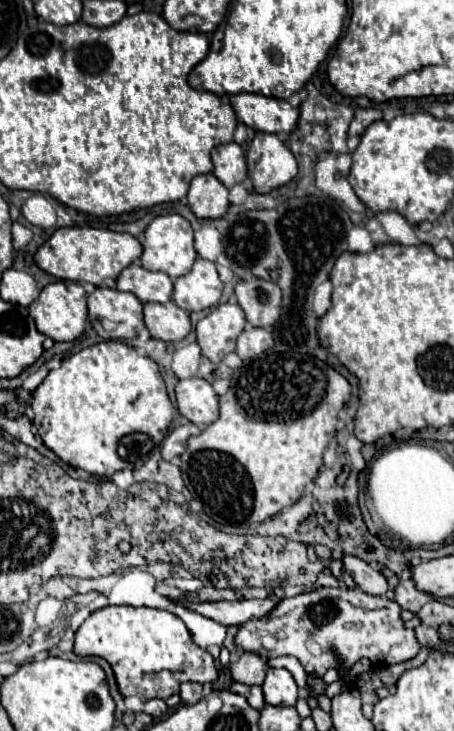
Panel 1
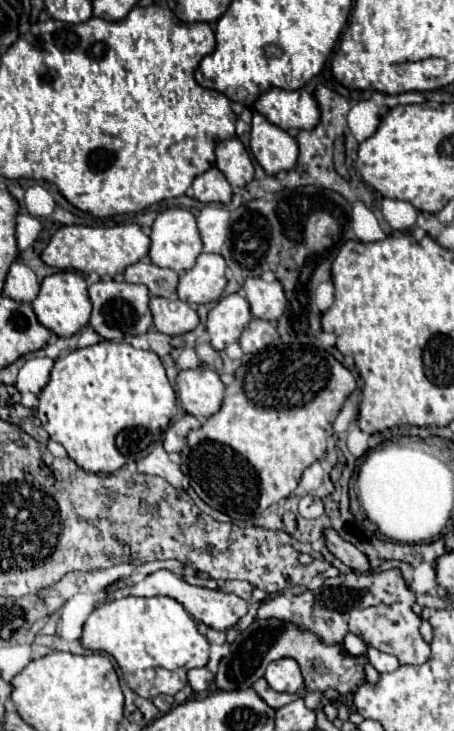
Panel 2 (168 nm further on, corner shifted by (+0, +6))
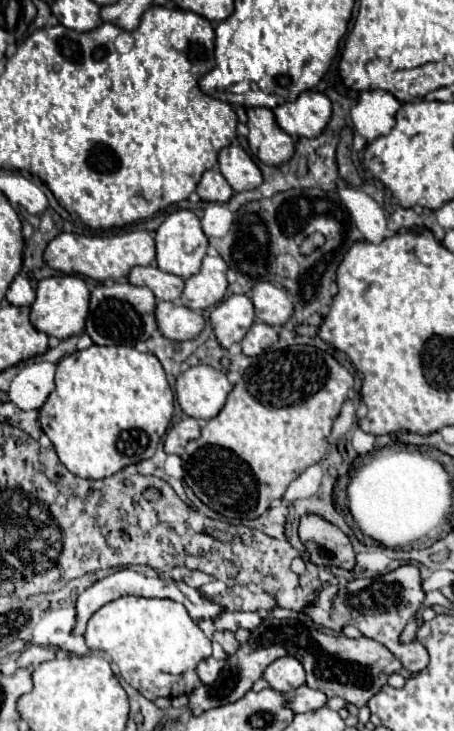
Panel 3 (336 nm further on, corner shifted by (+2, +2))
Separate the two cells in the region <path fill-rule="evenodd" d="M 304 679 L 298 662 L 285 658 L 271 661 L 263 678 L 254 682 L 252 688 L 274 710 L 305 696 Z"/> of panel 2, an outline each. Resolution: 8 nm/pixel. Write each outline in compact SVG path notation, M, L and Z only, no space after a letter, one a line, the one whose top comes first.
M285 658L271 661L263 678L274 691L294 693L304 689L303 675L295 659Z
M265 678L258 679L252 685L254 691L257 691L258 695L266 701L267 705L273 707L274 710L280 709L280 707L285 707L290 702L296 701L296 699L301 699L305 696L304 690L299 692L294 692L292 694L274 691Z

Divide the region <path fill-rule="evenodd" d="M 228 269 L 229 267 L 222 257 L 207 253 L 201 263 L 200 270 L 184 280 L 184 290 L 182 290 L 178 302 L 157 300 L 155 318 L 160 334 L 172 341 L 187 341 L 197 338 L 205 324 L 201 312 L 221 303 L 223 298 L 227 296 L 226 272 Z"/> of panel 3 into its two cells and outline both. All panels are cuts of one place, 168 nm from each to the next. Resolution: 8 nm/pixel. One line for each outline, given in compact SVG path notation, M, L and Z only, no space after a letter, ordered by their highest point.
M207 253L200 270L184 280L184 290L182 290L178 303L198 312L221 303L227 296L226 272L228 269L222 257Z
M159 301L155 307L157 330L166 339L187 341L197 338L204 329L201 312L188 309L178 302Z

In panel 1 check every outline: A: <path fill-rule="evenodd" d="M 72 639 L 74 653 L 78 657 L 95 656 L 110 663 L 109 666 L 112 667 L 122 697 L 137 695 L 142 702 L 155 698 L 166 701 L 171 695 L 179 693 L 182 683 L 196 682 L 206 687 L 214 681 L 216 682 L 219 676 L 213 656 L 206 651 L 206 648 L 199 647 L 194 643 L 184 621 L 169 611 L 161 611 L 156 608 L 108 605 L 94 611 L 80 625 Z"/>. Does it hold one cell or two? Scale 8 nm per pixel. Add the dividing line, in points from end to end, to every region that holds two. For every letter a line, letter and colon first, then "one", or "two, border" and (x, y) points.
A: one

